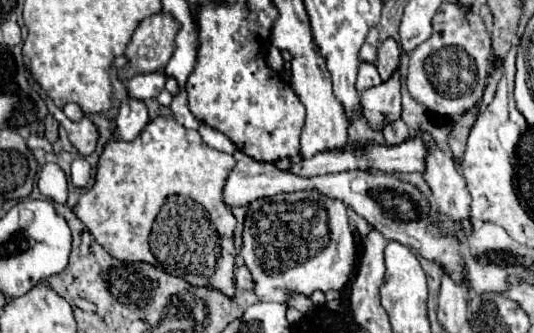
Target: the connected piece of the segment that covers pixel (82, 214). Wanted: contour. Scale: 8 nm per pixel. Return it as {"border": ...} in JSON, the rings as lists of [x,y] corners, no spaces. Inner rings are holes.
{"border":[[[157,117],[149,121],[135,141],[125,143],[115,135],[107,143],[99,159],[95,185],[79,197],[75,213],[89,227],[97,243],[115,259],[125,263],[145,261],[175,273],[191,285],[211,285],[231,297],[235,291],[233,231],[237,221],[223,203],[223,183],[233,167],[233,155],[207,147],[197,131],[185,129],[175,117]]]}

